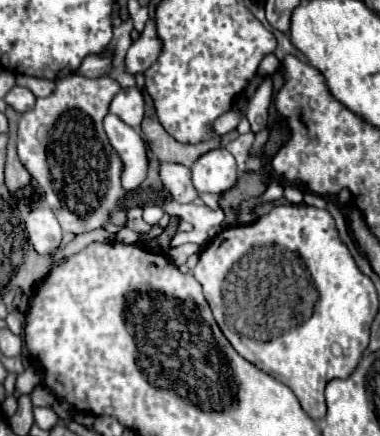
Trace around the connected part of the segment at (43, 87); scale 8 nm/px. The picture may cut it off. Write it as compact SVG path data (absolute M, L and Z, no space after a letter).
M19 74L17 76L17 84L29 88L35 96L49 96L55 88L55 84L47 78L35 78L35 76L27 76L27 74Z

